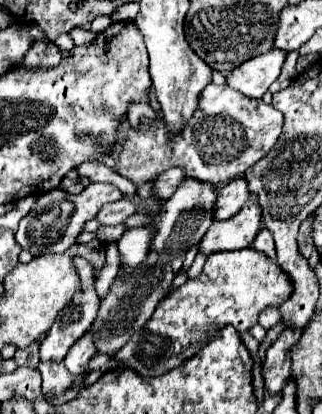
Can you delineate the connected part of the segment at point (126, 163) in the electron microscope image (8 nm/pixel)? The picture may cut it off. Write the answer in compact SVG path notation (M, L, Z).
M211 85L201 93L197 113L187 121L183 133L173 141L167 137L163 121L155 131L141 125L139 131L129 129L129 137L123 145L115 171L133 183L141 185L147 179L157 177L169 167L183 167L189 177L211 183L225 183L241 177L251 165L263 159L281 135L283 115L273 105L265 105L261 99L251 99L231 87Z

